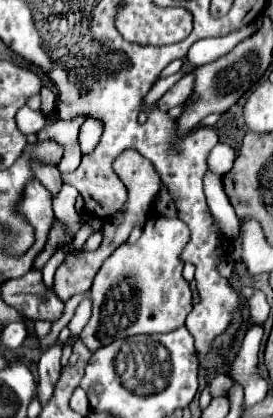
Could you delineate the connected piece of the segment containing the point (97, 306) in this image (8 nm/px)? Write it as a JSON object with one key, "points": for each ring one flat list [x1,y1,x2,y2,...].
{"points":[[151,215,145,223,141,239,135,243,129,243,129,241,121,243,109,255,109,259,101,265,99,273,95,275,95,281,89,289,91,301,93,301,91,319,79,333,79,341,83,341,89,351,97,351,99,347,109,345,115,339,133,337,139,333,145,333,145,335,169,333,177,327,183,327,185,319,193,307,189,283,181,275,183,273,181,253,187,243,189,243,189,227,185,223,181,223,177,217,171,219,171,217,163,217,163,215]]}

